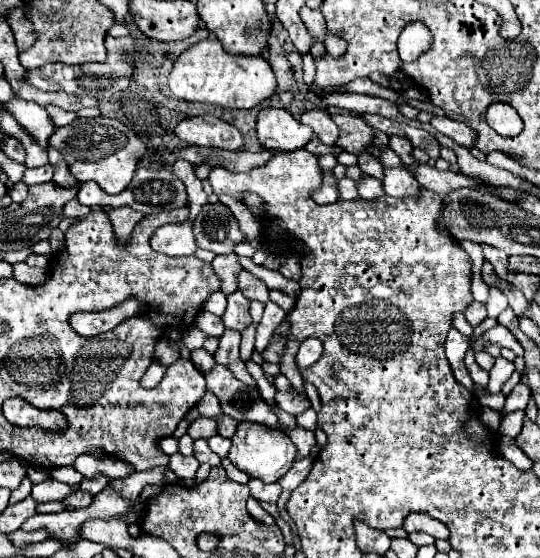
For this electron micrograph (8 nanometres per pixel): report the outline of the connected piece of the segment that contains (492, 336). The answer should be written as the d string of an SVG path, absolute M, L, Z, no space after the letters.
M497 325L497 327L489 329L481 339L477 339L475 345L473 345L473 351L483 349L485 343L497 343L497 345L501 345L501 347L511 349L511 351L513 351L515 355L519 355L519 357L523 355L523 347L521 347L519 341L513 337L513 333L511 333L507 327L503 327L503 325Z

